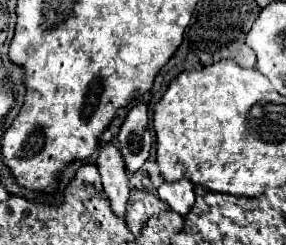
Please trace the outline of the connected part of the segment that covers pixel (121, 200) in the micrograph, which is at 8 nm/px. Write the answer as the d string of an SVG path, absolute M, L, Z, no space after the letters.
M109 142L103 146L99 152L95 164L99 166L101 180L103 180L103 190L107 198L111 200L111 208L117 216L125 216L129 196L131 196L131 186L129 186L129 172L125 168L125 162L121 160L121 152L115 142Z

